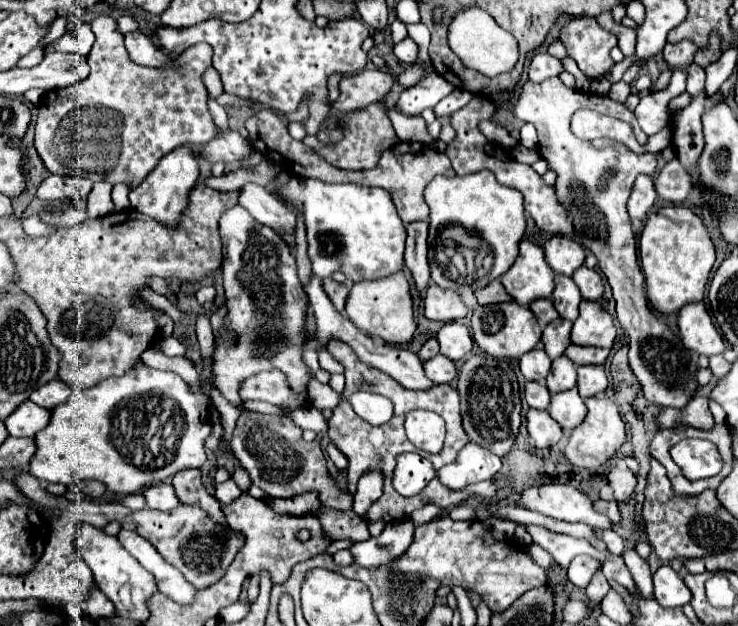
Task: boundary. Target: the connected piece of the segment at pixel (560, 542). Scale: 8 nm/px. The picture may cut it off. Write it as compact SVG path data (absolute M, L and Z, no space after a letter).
M529 525L527 531L537 545L541 545L545 551L549 551L553 555L553 559L563 565L563 569L571 563L571 559L575 555L591 555L591 557L599 559L601 563L610 555L609 550L597 551L597 549L593 549L591 543L585 539L575 539L575 537L561 535L561 533L551 533L551 531L537 527L537 525Z

